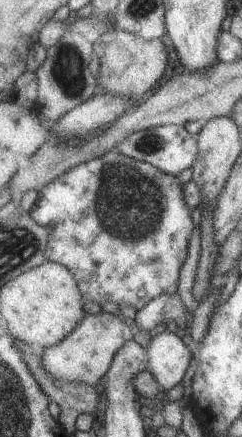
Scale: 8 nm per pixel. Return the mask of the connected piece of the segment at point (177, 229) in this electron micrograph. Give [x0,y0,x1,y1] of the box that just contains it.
[30,152,198,311]

